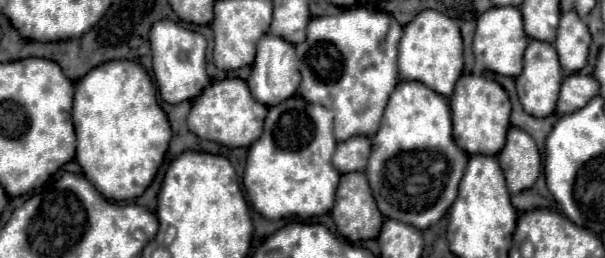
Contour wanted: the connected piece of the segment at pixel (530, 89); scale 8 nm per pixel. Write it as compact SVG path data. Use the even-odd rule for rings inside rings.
M530 40L530 44L524 52L524 70L516 78L518 98L524 106L524 110L536 118L544 118L544 116L554 114L560 84L562 84L562 68L558 64L558 56L556 56L554 46L544 44L542 40Z

